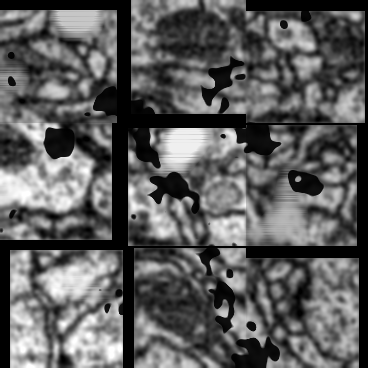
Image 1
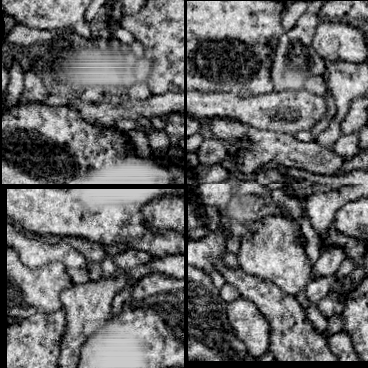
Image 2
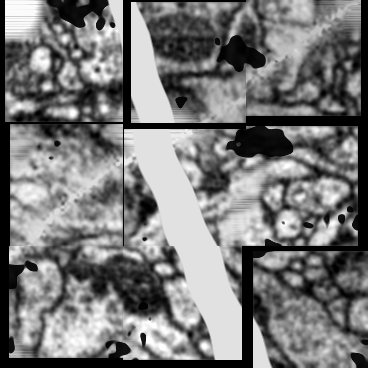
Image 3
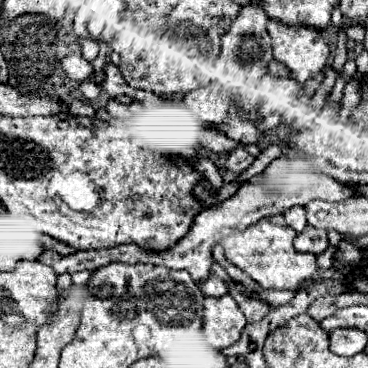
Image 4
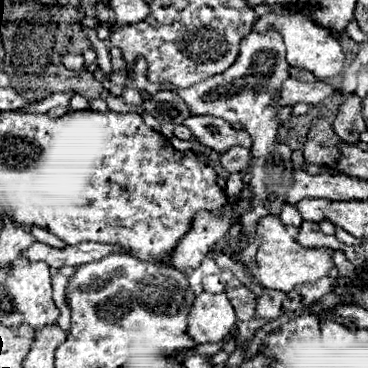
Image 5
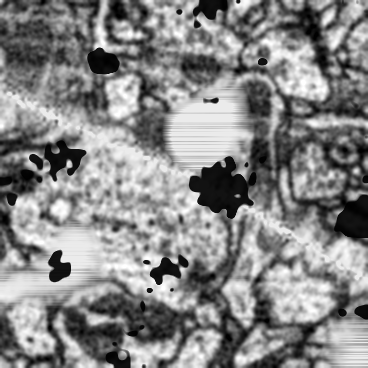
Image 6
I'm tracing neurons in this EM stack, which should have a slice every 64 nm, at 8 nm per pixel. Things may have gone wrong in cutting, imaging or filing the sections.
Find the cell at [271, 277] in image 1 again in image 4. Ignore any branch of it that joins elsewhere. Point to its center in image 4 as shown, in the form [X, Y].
[315, 241]

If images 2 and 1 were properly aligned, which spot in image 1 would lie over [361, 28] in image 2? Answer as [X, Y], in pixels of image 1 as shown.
[317, 15]

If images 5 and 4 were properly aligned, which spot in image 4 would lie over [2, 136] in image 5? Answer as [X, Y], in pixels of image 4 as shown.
[5, 144]

